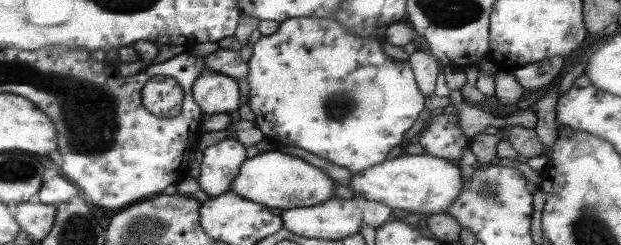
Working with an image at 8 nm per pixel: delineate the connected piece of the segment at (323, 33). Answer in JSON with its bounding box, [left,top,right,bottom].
[243,18,423,172]

